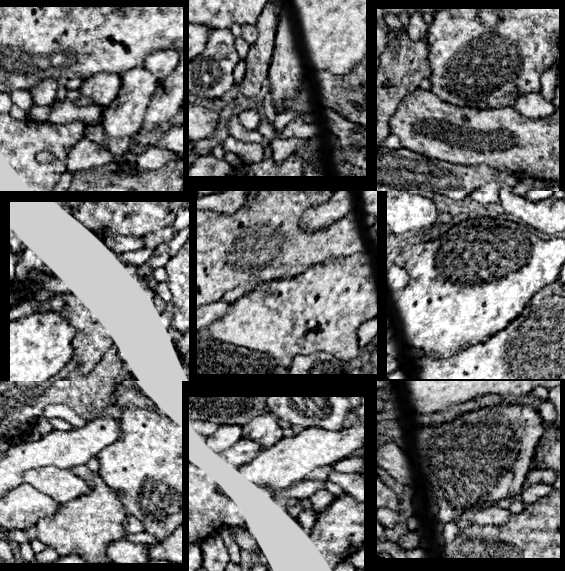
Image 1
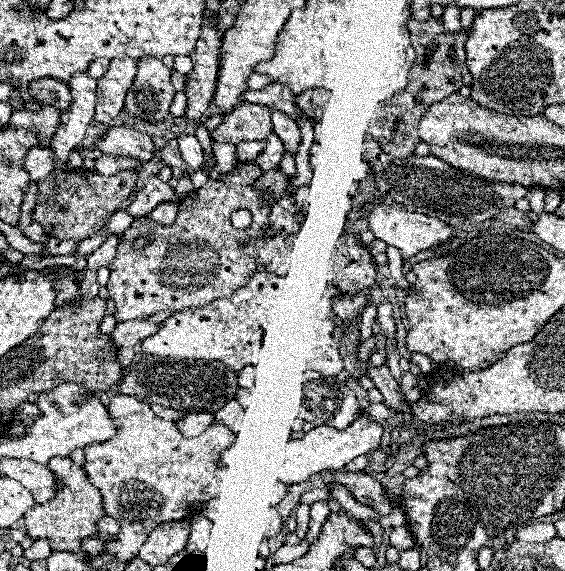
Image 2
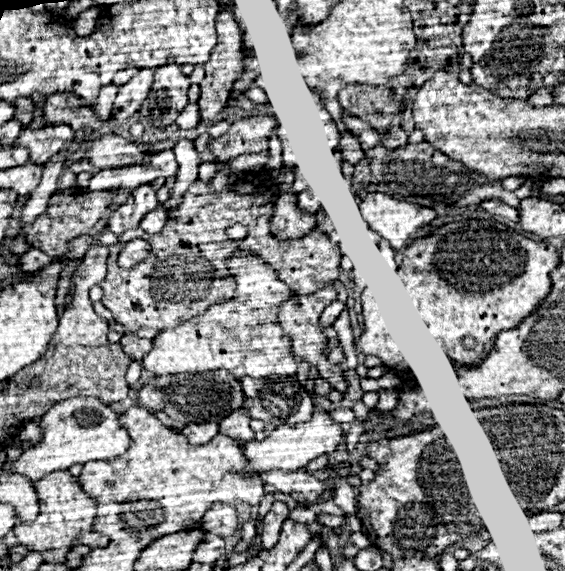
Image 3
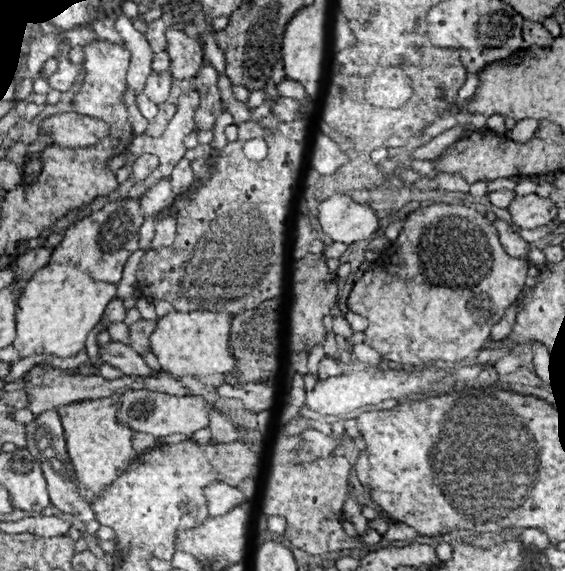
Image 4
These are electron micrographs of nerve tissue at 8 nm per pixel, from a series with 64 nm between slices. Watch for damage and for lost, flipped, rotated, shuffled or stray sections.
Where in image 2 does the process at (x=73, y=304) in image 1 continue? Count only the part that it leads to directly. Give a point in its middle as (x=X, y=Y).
(x=68, y=291)

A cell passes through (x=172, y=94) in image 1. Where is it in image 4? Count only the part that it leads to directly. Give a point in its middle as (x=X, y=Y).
(x=157, y=88)

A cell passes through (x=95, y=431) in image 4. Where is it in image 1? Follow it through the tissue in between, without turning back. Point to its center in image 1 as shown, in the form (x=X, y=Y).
(x=83, y=526)

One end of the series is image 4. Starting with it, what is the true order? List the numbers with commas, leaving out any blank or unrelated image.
4, 3, 2, 1

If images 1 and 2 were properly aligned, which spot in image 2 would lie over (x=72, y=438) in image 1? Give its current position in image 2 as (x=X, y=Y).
(x=56, y=430)

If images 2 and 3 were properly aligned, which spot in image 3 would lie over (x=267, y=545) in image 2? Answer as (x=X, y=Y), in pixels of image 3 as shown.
(x=226, y=547)

